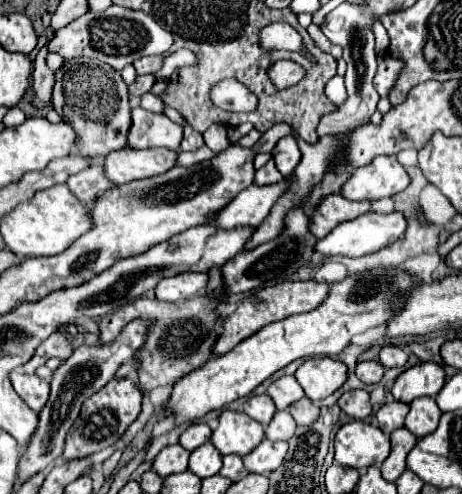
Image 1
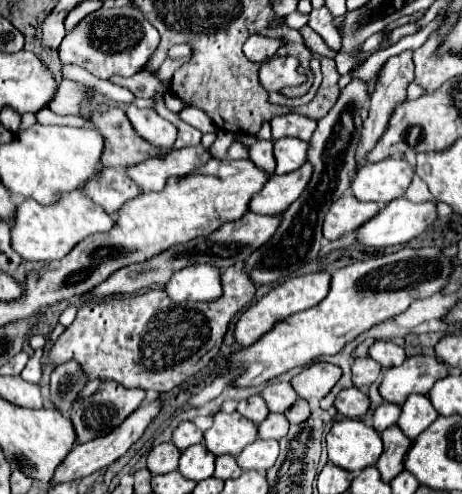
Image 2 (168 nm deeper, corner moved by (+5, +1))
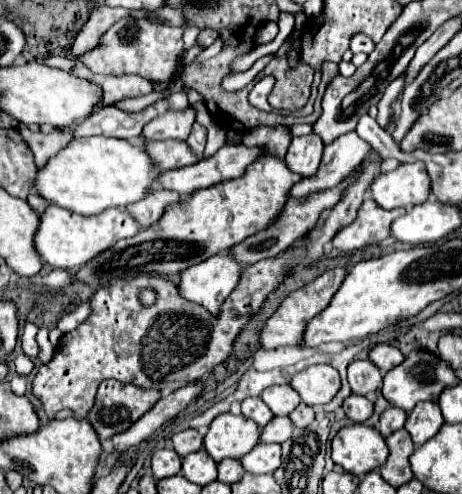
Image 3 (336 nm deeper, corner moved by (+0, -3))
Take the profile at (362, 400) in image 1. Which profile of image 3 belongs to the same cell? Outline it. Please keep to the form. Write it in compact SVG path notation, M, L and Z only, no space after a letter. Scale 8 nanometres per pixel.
M350 395L344 399L344 411L354 423L364 423L372 415L372 403L362 395Z

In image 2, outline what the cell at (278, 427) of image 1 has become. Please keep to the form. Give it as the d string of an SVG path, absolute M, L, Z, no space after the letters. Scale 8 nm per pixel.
M269 413L263 423L259 423L259 437L261 439L281 439L287 435L289 421L281 413Z

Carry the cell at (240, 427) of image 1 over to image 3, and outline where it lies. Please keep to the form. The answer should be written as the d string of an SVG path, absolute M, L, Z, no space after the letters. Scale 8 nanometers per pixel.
M222 413L212 421L204 437L204 449L216 463L220 463L226 457L240 459L260 441L258 437L260 427L254 421L242 415Z

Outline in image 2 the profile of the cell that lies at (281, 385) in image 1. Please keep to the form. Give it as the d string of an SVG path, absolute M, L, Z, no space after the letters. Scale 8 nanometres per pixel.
M273 383L261 391L261 397L265 399L269 411L285 413L295 403L297 393L291 383Z

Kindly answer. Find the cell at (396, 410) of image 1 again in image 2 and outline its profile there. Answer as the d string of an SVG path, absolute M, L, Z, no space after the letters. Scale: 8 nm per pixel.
M383 403L375 409L373 413L373 427L383 433L387 427L395 425L397 419L399 419L399 413L401 413L401 407L399 405L393 405L393 403Z

